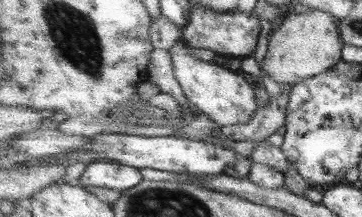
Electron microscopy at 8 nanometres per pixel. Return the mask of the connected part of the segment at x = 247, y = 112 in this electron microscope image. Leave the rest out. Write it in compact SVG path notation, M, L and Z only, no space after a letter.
M185 39L180 40L171 53L175 61L176 76L183 84L187 98L195 107L209 114L217 122L217 127L223 129L225 126L245 124L255 118L259 110L257 93L253 83L249 83L243 73L197 58L193 54L193 47Z

